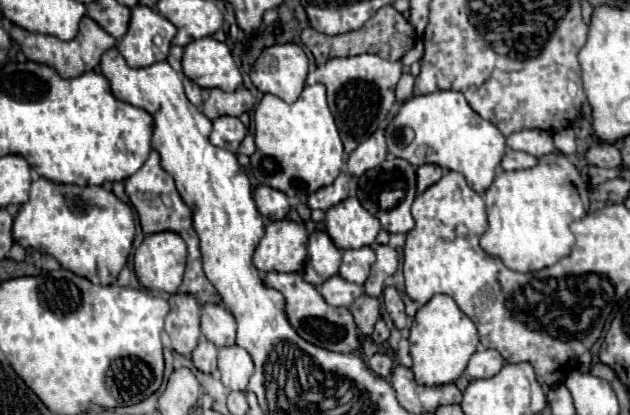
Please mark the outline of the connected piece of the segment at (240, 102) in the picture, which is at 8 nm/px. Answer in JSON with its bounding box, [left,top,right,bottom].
[202,87,254,121]

